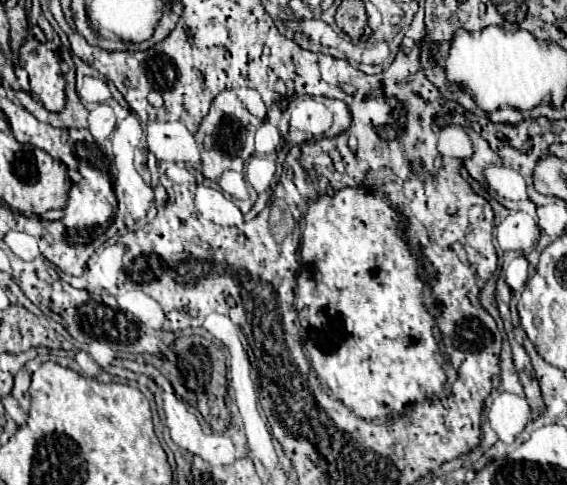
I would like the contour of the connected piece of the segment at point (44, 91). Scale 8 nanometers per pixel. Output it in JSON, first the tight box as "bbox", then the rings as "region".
{"bbox":[19,40,65,112],"region":[[[27,40],[19,50],[19,64],[29,74],[31,92],[49,112],[61,112],[65,106],[65,80],[55,54],[39,40]]]}

